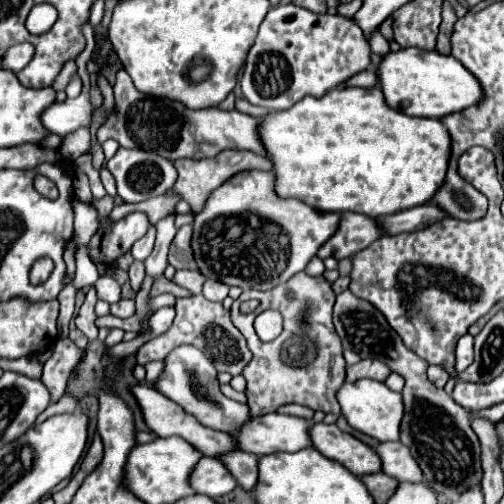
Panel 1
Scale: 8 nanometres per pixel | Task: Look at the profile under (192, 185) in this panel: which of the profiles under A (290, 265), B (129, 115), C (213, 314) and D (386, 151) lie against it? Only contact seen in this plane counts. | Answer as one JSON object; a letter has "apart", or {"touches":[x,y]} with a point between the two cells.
{"A":{"touches":[226,181]},"B":{"touches":[221,151]},"C":"apart","D":{"touches":[271,163]}}

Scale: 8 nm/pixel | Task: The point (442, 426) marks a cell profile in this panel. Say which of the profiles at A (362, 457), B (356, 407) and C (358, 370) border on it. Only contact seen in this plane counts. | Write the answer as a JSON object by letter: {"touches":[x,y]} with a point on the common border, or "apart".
{"A":"apart","B":{"touches":[403,415]},"C":{"touches":[378,360]}}

